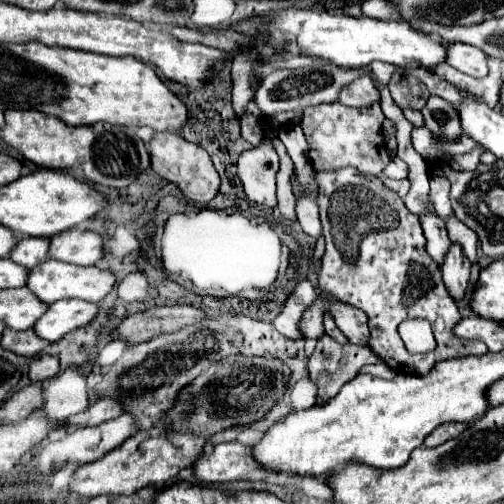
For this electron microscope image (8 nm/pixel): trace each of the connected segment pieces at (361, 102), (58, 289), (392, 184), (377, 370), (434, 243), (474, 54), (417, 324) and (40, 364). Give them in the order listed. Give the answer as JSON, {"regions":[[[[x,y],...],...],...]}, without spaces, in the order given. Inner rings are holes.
{"regions":[[[[364,76],[364,78],[354,80],[348,88],[344,88],[338,100],[340,100],[340,104],[344,104],[344,106],[362,108],[362,106],[378,104],[378,102],[380,102],[380,92],[374,90],[374,84],[370,82],[370,78]]],[[[46,260],[34,270],[30,270],[28,276],[28,288],[46,304],[52,304],[62,298],[80,298],[88,302],[100,302],[116,284],[116,276],[108,268],[98,268],[98,266],[76,266],[68,262],[58,262],[58,260]]],[[[382,178],[382,182],[388,186],[388,188],[394,188],[402,198],[408,194],[410,190],[410,180],[404,178],[404,180],[390,180],[390,178]]],[[[380,362],[378,365],[369,365],[360,368],[358,374],[372,374],[372,376],[380,376],[380,378],[390,380],[390,378],[394,378],[397,375],[397,372],[384,362]]],[[[420,214],[420,224],[422,224],[424,236],[428,240],[428,244],[426,244],[428,254],[438,264],[442,264],[442,258],[450,248],[450,238],[448,238],[448,232],[446,232],[444,220],[440,220],[436,214]]],[[[452,42],[450,50],[446,50],[446,62],[472,78],[484,78],[488,74],[486,54],[470,44]]],[[[404,320],[398,328],[406,350],[412,354],[423,354],[434,350],[436,341],[428,320]]],[[[38,354],[32,364],[30,364],[30,380],[32,382],[38,382],[38,380],[46,380],[46,378],[52,378],[60,372],[60,362],[56,356],[50,356],[50,354]]]]}

